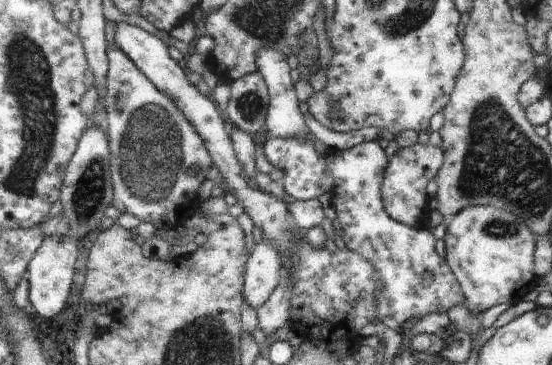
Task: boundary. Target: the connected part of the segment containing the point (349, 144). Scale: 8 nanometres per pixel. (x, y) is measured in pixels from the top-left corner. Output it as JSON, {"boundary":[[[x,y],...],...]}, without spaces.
{"boundary":[[[309,111],[303,115],[313,137],[321,141],[326,147],[336,150],[349,150],[362,142],[372,140],[378,142],[381,139],[381,129],[376,126],[367,127],[358,131],[348,131],[348,133],[340,133],[340,131],[332,131],[320,124]]]}

